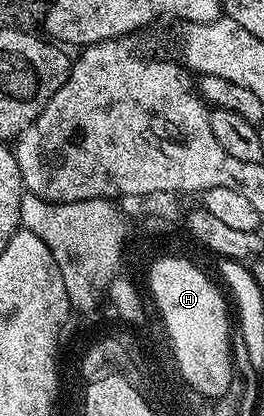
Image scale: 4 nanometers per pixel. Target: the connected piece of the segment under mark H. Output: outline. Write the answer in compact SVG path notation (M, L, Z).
M161 261L150 271L153 290L167 314L168 326L176 338L176 354L180 354L180 366L188 374L192 386L200 386L204 394L221 392L221 385L228 384L228 362L233 359L232 338L228 335L228 306L220 290L208 279L200 266L192 269L186 262Z

